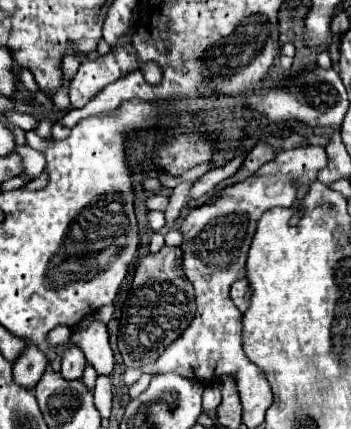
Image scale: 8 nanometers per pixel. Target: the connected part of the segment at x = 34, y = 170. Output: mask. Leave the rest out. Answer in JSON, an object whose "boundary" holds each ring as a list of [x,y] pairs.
{"boundary":[[[23,145],[18,148],[18,154],[25,164],[25,174],[37,178],[41,172],[43,172],[43,166],[45,166],[45,156],[42,152],[30,148],[28,145]]]}

